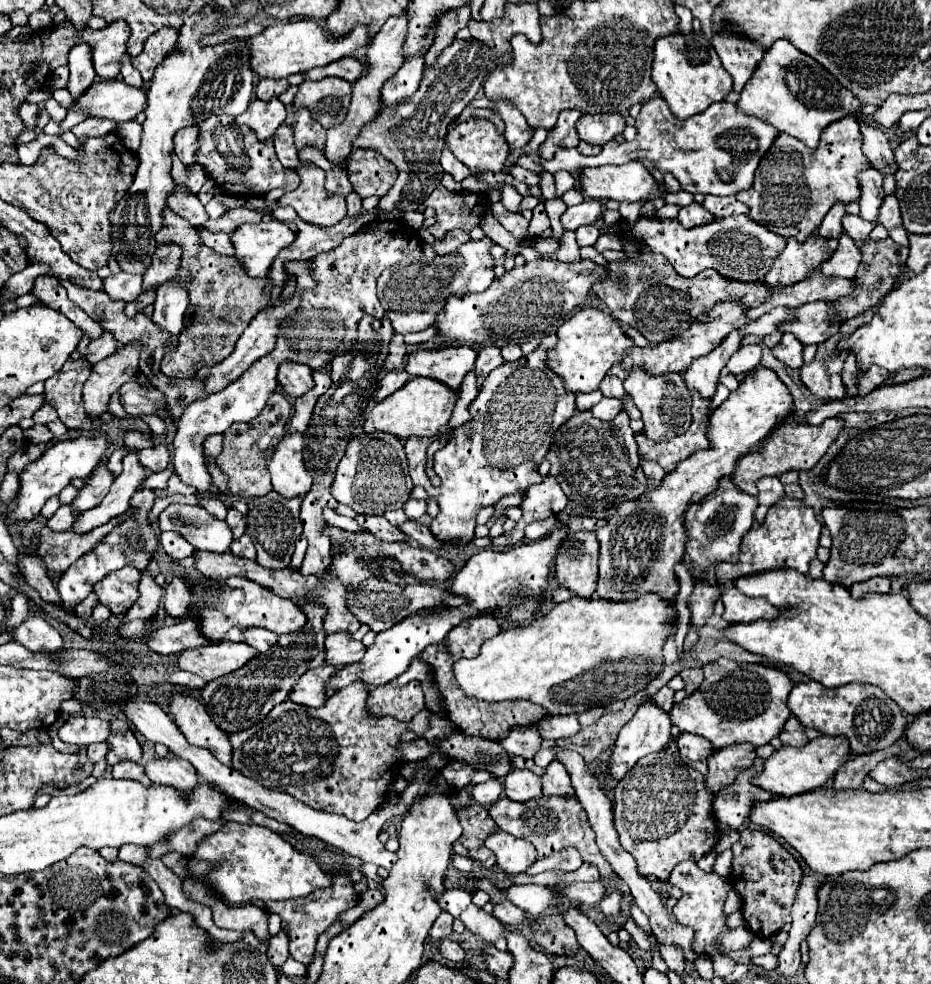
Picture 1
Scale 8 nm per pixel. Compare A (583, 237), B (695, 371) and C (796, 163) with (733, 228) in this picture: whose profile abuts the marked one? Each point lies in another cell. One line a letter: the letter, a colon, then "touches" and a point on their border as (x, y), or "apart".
A: apart
B: apart
C: touches (765, 226)

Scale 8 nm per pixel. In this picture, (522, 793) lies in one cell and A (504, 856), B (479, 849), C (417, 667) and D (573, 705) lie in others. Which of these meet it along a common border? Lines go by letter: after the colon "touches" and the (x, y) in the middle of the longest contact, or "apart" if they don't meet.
A: apart
B: apart
C: apart
D: apart

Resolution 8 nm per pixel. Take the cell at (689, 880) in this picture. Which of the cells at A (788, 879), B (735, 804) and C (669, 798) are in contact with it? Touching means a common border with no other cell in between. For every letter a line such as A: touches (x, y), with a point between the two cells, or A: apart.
A: touches (749, 929)
B: apart
C: touches (672, 871)

